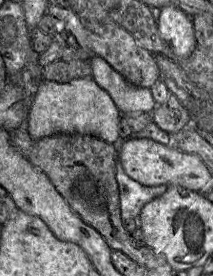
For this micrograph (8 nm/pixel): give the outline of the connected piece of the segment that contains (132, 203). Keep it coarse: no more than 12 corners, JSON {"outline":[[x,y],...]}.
{"outline":[[118,162],[115,177],[122,221],[138,217],[143,206],[168,186],[143,186],[127,176]]}

